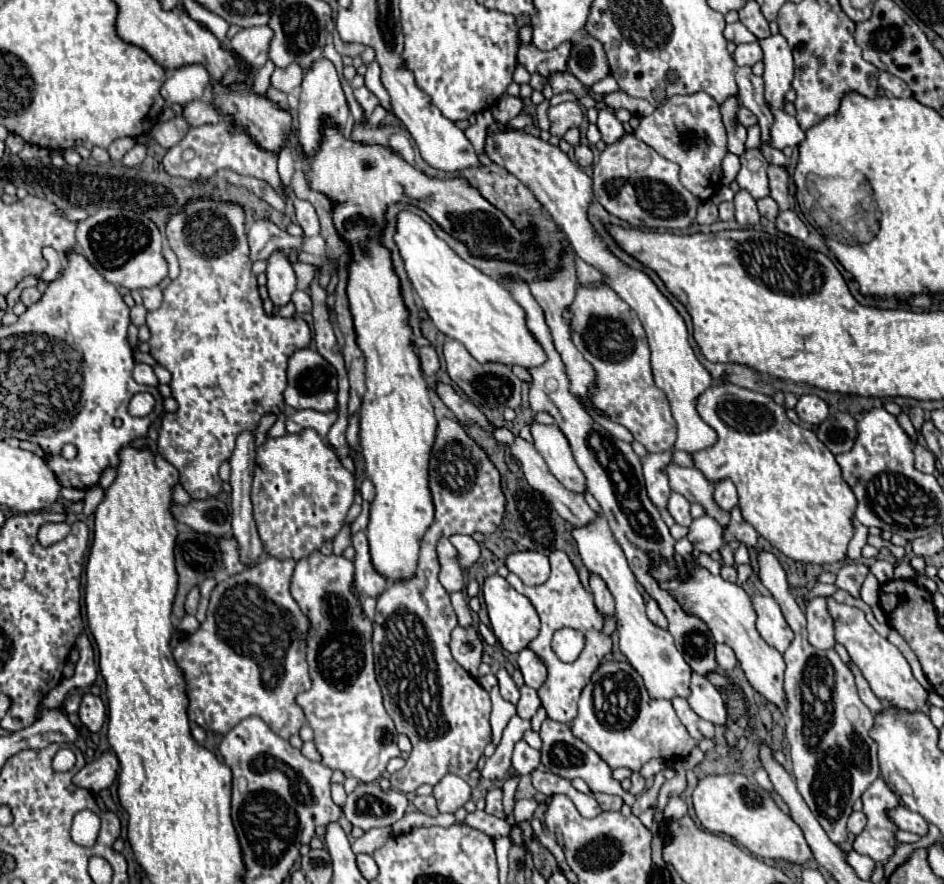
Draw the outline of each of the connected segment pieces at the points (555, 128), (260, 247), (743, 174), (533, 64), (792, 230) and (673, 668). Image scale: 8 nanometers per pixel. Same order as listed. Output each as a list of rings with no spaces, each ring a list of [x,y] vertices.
[[[561,102],[559,106],[549,108],[549,120],[551,134],[561,138],[569,128],[575,128],[583,122],[583,112],[577,102]]]
[[[255,220],[249,230],[249,248],[251,248],[251,260],[267,260],[273,250],[289,250],[289,248],[301,248],[303,238],[289,236],[285,230],[277,228],[269,220]]]
[[[741,156],[741,170],[737,174],[737,182],[741,188],[749,190],[751,196],[755,200],[769,196],[769,182],[767,182],[767,174],[765,174],[765,166],[759,172],[749,172],[747,168],[747,158]]]
[[[519,42],[519,52],[517,52],[517,62],[523,64],[531,74],[541,74],[545,78],[551,78],[557,72],[567,72],[567,62],[571,56],[573,42],[563,42],[557,50],[551,52],[541,52],[533,44],[523,44]]]
[[[783,210],[777,216],[777,228],[789,236],[795,236],[799,240],[807,238],[807,226],[801,222],[801,218],[795,214],[795,210]]]
[[[599,516],[587,528],[573,530],[573,538],[577,540],[577,548],[579,548],[579,554],[583,558],[583,564],[587,566],[587,570],[591,574],[597,574],[599,578],[603,578],[603,582],[607,584],[609,592],[613,594],[613,598],[617,602],[615,618],[617,618],[617,632],[619,632],[621,652],[627,656],[629,664],[641,674],[649,696],[653,700],[657,700],[657,698],[673,700],[677,696],[689,698],[689,694],[691,694],[689,686],[691,686],[693,670],[683,660],[681,652],[675,648],[673,636],[667,630],[655,626],[647,618],[643,596],[637,590],[637,580],[635,580],[633,572],[631,572],[631,568],[627,566],[625,554],[623,554],[621,546],[617,546],[605,518]]]

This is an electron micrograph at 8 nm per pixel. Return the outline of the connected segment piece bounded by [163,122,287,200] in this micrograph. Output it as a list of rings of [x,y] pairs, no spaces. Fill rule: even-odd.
[[[217,122],[217,124],[205,124],[205,126],[197,126],[197,128],[189,128],[189,132],[185,134],[185,138],[167,150],[165,158],[163,158],[163,166],[171,176],[181,176],[187,180],[201,180],[201,178],[209,178],[213,176],[219,168],[231,168],[237,174],[245,174],[245,176],[253,176],[259,180],[265,180],[269,186],[273,186],[273,190],[287,200],[287,196],[283,194],[283,182],[279,178],[277,172],[277,156],[269,154],[265,150],[261,150],[253,138],[249,138],[243,130],[233,130],[229,126],[229,122]],[[185,148],[193,148],[195,150],[195,158],[191,162],[183,162],[181,160],[181,152]]]

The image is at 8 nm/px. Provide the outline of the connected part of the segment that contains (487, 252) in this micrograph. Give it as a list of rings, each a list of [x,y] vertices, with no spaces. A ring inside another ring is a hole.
[[[325,122],[321,126],[321,142],[317,152],[301,154],[299,158],[307,164],[305,176],[309,186],[327,196],[331,202],[331,218],[337,234],[345,242],[349,250],[349,264],[347,264],[347,300],[349,310],[353,316],[353,326],[357,334],[357,346],[365,358],[365,384],[367,390],[361,400],[361,420],[359,420],[359,446],[365,462],[365,476],[375,486],[375,500],[371,502],[371,520],[367,526],[367,538],[371,548],[371,560],[379,574],[385,578],[409,578],[417,566],[419,544],[425,530],[433,522],[433,502],[429,494],[429,450],[433,446],[437,418],[433,414],[433,404],[429,396],[427,382],[423,378],[421,360],[417,356],[415,344],[411,340],[413,330],[409,326],[409,310],[403,302],[401,282],[395,272],[391,250],[381,242],[383,230],[387,226],[385,214],[391,204],[415,204],[423,212],[427,212],[437,226],[451,234],[457,242],[465,244],[469,254],[475,258],[495,258],[503,262],[515,262],[519,266],[529,264],[543,264],[543,246],[537,244],[537,226],[529,226],[519,230],[513,220],[509,220],[497,206],[481,196],[481,192],[463,176],[439,180],[427,176],[423,170],[405,162],[399,154],[387,150],[381,144],[361,144],[351,140],[343,134],[343,130],[333,124]]]

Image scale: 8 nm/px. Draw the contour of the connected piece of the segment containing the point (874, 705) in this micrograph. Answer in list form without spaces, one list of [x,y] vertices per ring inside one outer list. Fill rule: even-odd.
[[[851,664],[851,672],[855,674],[855,682],[857,682],[857,690],[859,690],[859,698],[861,698],[861,702],[863,702],[873,714],[881,714],[881,712],[885,710],[885,706],[883,706],[881,700],[871,692],[867,680],[863,678],[863,674],[857,670],[855,664]]]

